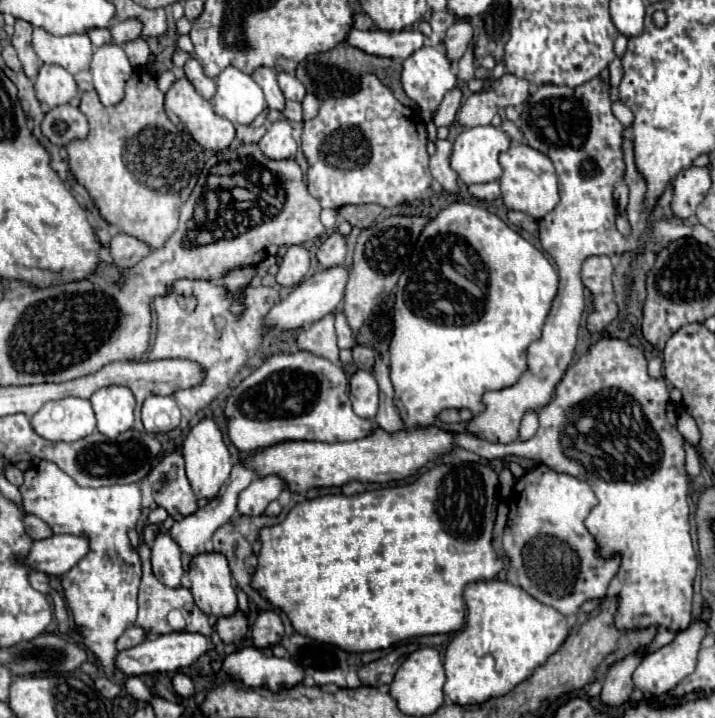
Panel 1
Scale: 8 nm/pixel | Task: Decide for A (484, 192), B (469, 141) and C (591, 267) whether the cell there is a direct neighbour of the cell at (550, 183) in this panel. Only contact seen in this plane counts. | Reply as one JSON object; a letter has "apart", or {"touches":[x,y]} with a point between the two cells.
{"A":{"touches":[500,189]},"B":{"touches":[501,164]},"C":"apart"}

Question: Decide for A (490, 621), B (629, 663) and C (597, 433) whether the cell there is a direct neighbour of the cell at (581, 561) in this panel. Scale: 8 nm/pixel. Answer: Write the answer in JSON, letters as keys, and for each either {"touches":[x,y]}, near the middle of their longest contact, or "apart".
{"A":{"touches":[537,598]},"B":"apart","C":{"touches":[588,514]}}

